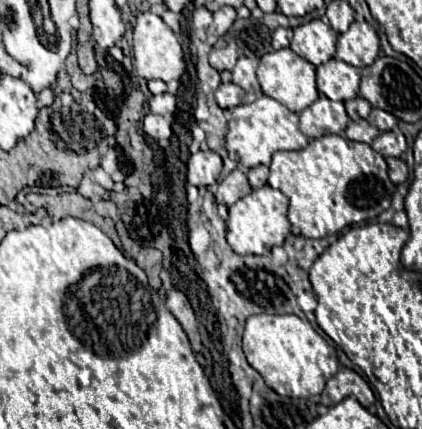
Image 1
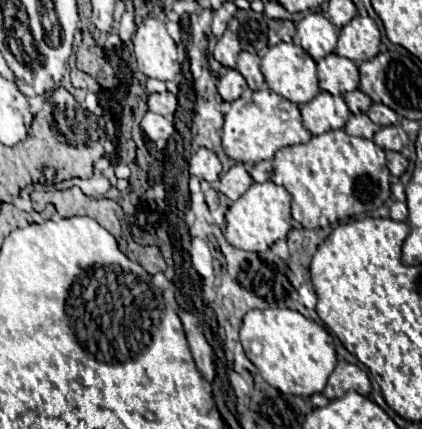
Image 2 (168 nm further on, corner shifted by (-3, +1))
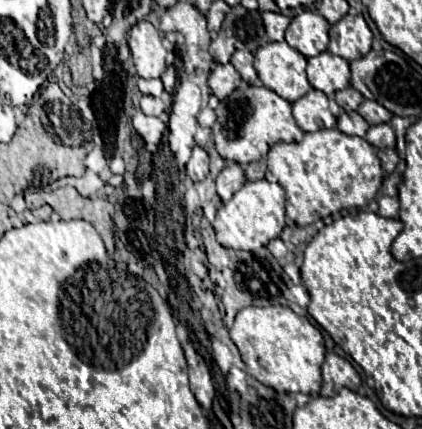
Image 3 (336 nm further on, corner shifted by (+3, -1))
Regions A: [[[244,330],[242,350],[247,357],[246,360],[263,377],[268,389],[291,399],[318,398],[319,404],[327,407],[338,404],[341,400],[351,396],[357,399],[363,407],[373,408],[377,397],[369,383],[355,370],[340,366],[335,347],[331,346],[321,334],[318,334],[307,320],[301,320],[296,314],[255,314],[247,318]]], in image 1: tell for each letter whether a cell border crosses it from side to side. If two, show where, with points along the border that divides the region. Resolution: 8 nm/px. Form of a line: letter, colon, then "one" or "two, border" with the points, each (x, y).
A: two, border (340, 366), (325, 382), (318, 398)

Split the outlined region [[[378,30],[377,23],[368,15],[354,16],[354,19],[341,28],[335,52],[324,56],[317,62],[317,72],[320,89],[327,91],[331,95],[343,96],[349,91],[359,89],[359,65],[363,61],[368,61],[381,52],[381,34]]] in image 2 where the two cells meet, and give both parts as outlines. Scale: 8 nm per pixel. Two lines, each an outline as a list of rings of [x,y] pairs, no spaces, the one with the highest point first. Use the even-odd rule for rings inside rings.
[[[356,14],[348,25],[341,28],[335,53],[359,66],[381,52],[380,33],[377,23],[368,15]]]
[[[335,52],[317,62],[320,89],[331,95],[343,96],[359,89],[359,66]]]

